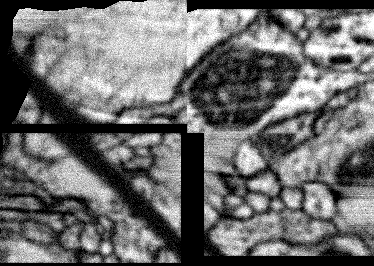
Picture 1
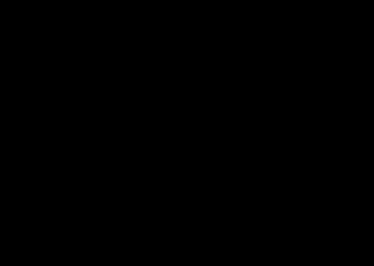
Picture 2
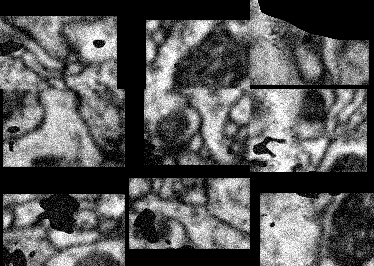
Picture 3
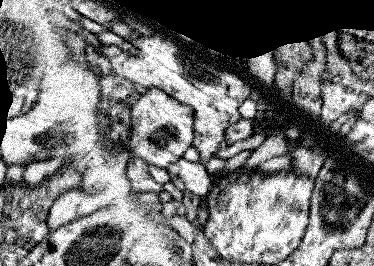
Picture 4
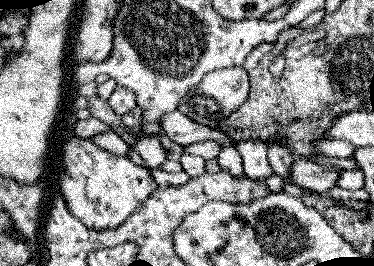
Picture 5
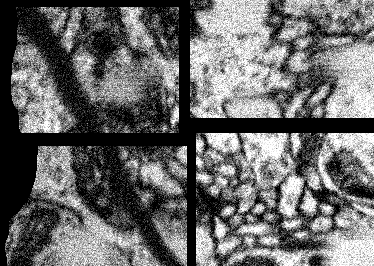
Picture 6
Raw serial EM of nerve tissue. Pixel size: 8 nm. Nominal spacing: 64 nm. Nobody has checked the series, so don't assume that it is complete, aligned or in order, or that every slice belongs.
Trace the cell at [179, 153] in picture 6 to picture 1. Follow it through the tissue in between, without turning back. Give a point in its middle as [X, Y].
[176, 140]

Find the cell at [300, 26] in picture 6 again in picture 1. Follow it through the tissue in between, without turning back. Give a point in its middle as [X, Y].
[343, 43]

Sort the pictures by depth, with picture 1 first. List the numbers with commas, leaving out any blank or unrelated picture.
1, 5, 3, 4, 6

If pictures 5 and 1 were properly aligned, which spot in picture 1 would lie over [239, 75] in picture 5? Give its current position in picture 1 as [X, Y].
[303, 124]

